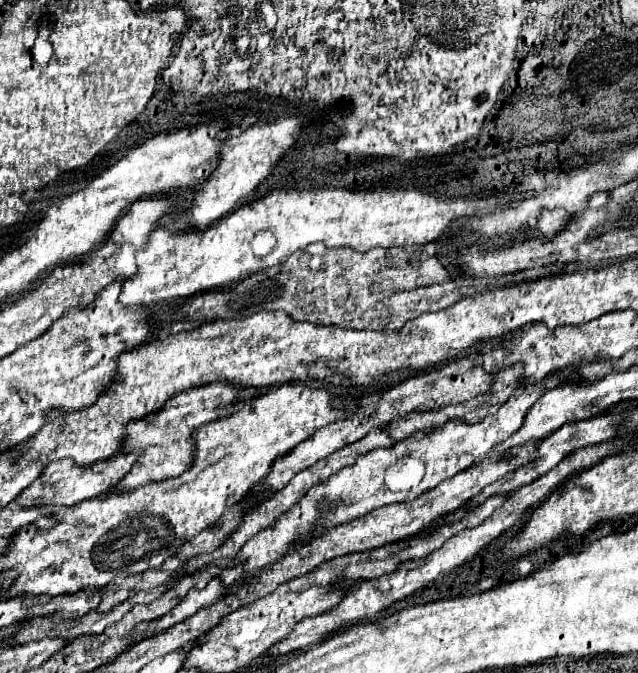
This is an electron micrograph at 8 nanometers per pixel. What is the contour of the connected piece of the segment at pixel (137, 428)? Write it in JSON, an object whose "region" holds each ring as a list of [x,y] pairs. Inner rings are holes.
{"region":[[[207,384],[207,386],[191,388],[169,398],[165,406],[159,408],[155,414],[129,420],[125,426],[125,440],[121,444],[119,454],[139,452],[139,458],[131,468],[131,472],[127,472],[127,476],[123,476],[115,486],[111,486],[105,492],[105,496],[131,492],[139,486],[159,482],[171,476],[179,476],[179,472],[183,472],[183,468],[191,464],[191,438],[189,438],[191,428],[197,428],[199,424],[227,416],[241,390],[243,388],[227,388],[227,384]]]}

